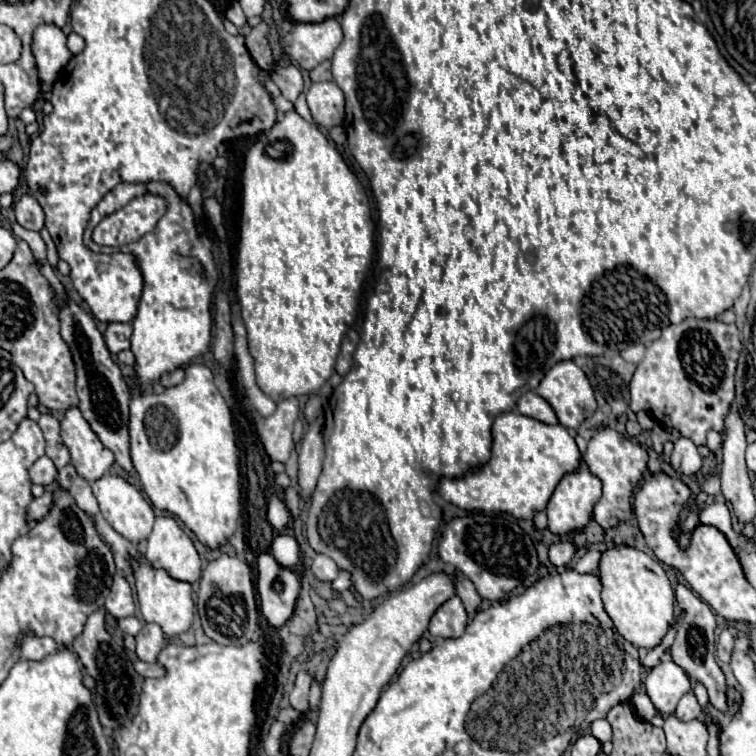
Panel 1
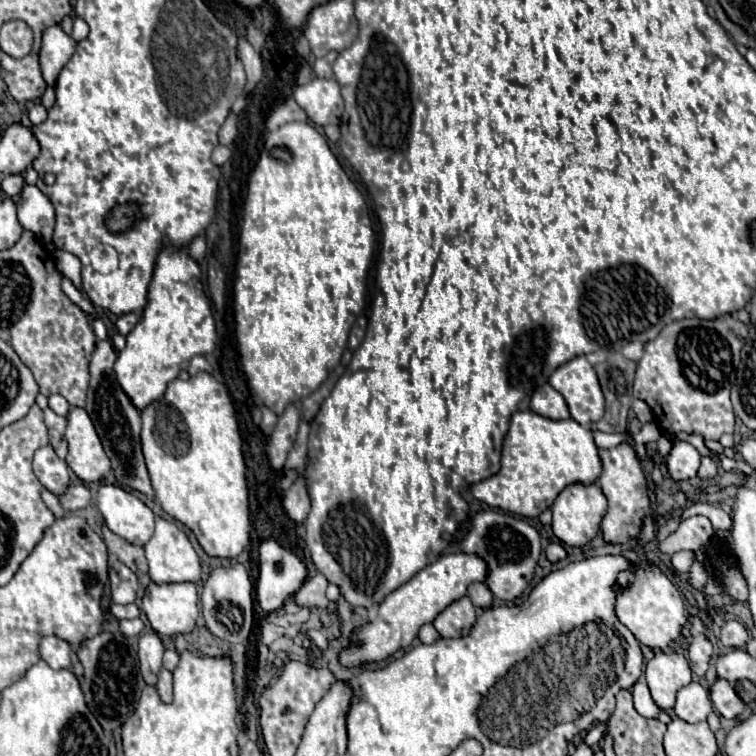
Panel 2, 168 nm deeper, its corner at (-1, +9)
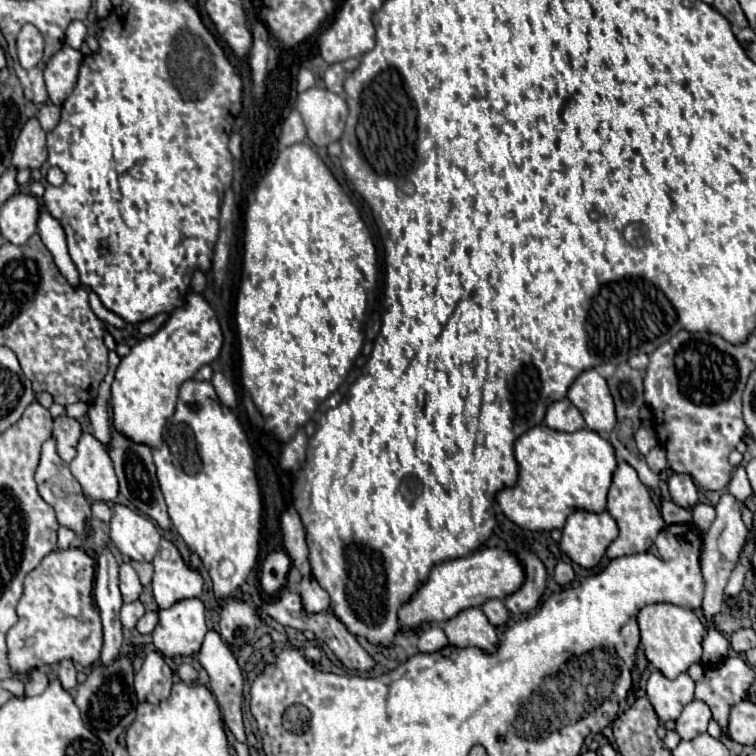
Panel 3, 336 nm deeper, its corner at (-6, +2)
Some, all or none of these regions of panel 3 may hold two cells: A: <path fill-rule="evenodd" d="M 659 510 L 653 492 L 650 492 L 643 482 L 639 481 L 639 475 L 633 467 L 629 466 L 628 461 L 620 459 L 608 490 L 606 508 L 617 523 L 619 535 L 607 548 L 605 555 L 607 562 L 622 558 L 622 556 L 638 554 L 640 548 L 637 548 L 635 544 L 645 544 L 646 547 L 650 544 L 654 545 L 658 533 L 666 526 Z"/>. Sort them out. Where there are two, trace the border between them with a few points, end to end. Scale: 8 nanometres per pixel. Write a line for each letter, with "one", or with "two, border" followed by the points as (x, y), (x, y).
A: one

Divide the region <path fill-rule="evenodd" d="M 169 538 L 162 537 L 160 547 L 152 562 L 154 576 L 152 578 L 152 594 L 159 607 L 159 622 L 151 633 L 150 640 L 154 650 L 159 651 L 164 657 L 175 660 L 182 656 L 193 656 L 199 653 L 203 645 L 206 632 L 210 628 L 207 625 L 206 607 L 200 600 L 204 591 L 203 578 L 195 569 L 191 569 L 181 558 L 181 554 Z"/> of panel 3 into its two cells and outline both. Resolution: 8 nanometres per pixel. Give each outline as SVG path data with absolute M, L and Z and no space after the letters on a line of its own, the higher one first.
M162 537L152 562L152 594L159 609L168 609L180 600L200 598L204 591L203 578L191 569L169 538Z
M191 598L180 600L168 609L159 609L159 622L151 633L150 640L154 645L154 650L159 651L164 657L168 656L175 660L182 656L193 656L199 653L203 645L206 632L210 628L207 625L206 607L200 598Z

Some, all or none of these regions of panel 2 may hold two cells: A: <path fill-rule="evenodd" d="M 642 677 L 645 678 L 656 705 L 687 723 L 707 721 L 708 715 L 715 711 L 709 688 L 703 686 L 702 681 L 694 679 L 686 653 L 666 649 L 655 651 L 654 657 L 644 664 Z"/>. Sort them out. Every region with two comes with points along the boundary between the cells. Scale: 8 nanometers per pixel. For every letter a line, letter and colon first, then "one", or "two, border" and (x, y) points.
A: two, border (693, 678), (677, 691), (671, 712)

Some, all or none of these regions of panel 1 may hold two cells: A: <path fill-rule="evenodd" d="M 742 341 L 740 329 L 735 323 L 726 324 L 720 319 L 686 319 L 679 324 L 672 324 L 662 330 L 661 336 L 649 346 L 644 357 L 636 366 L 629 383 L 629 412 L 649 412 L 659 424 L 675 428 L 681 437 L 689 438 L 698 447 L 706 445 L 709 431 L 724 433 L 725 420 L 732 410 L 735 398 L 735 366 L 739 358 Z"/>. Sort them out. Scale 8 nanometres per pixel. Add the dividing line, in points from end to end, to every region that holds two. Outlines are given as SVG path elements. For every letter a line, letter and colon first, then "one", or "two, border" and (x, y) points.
A: one

